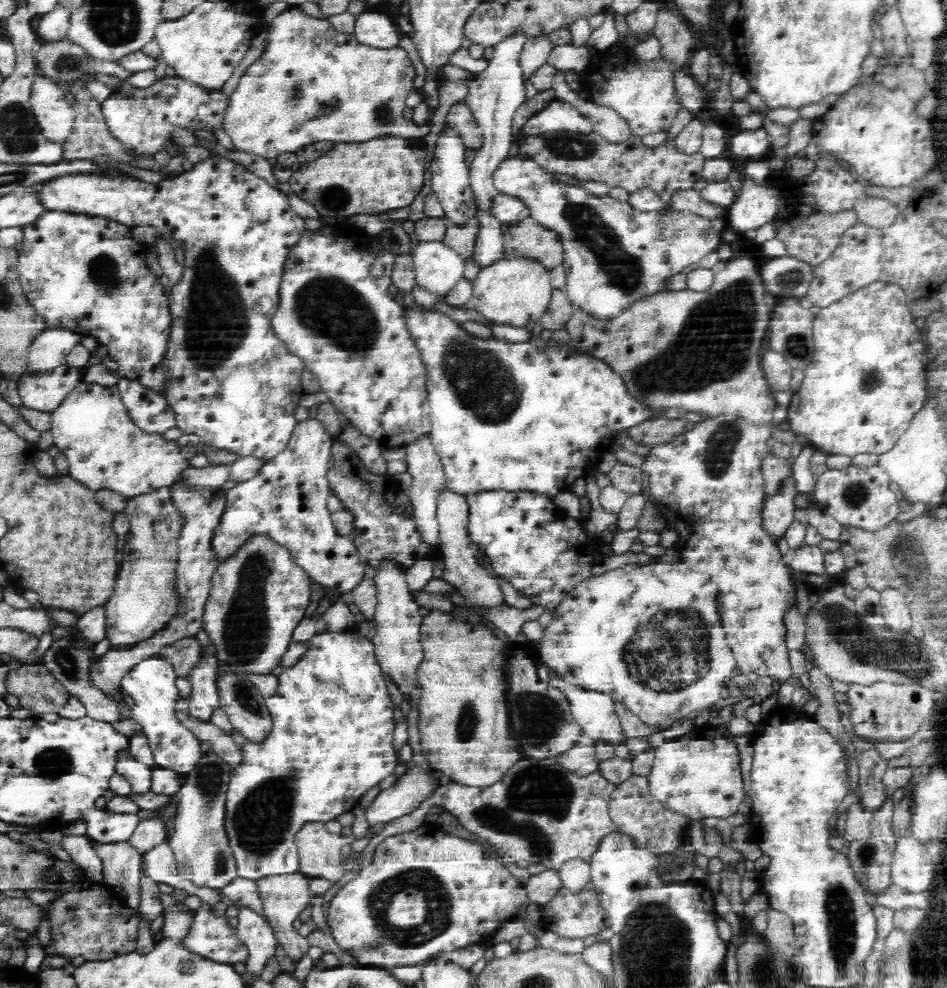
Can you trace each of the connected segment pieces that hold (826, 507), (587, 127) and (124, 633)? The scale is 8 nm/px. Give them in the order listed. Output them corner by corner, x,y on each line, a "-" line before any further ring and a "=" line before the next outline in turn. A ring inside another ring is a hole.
877,464
864,468
848,465
843,469
830,469
817,476
815,490
810,497
811,504
820,512
832,516
843,527
878,534
900,512
899,501
890,483
888,473
=
552,100
540,112
530,116
522,127
527,137
538,137
544,131
560,130
590,133
593,128
574,106
561,100
=
170,487
127,499
124,515
130,521
130,530
125,536
125,544
121,549
122,561
118,564
118,578
112,596
103,606
106,614
106,638
114,650
128,650
140,642
150,640
160,630
167,628
167,625
176,617
178,608
176,566
178,566
178,552
180,552
178,536
186,522
184,513
178,511
172,501

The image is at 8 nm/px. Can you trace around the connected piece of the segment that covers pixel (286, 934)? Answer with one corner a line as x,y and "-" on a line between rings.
294,873
274,876
273,878
260,877
257,879
255,882
258,887
260,899
262,899
262,904
264,905
264,914
266,914
268,922
272,925
273,933
276,935
278,944
282,944
286,955
288,955
294,964
296,964
304,954
307,954
310,946
319,946
323,952
331,952
336,955
341,966
361,967
358,960
350,954
350,952
345,952
330,934
320,936
320,932
314,932
314,936
304,936
300,935
300,933
294,929
294,920
309,906
311,897
309,894
308,876
302,875
301,873

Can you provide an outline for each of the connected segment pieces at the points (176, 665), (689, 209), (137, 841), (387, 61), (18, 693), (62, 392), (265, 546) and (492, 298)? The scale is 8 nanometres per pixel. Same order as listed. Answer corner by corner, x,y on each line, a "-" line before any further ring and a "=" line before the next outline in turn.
186,637
164,646
157,657
173,666
177,678
185,678
195,662
200,660
204,648
198,644
196,637
=
696,189
676,190
670,200
670,207
674,211
700,216
712,221
716,218
724,219
727,213
725,207
716,206
701,197
=
152,815
138,823
128,842
142,854
167,842
168,836
169,822
165,818
159,818
158,815
=
293,7
280,13
272,20
268,27
268,38
265,41
263,54
255,61
256,64
250,65
244,74
239,78
233,93
228,96
228,104
225,106
223,117
221,118
221,127
228,137
232,139
235,150
240,152
248,152
260,158
277,158
280,154
295,153
296,150
320,143
322,140
326,142
366,142
368,138
376,138
380,134
388,134
388,136
403,136
403,138
423,138
430,132
427,125
418,125
412,120
403,119
403,110
406,108
405,100
408,94
415,90
414,76
416,76
416,68
408,58
408,53
401,47
388,47
387,49
379,49
370,47
358,42
355,34
342,34
336,32
328,19
319,19
311,17
299,8
=
29,664
20,670
14,669
14,672
8,672
5,687
9,694
18,698
20,706
31,710
33,716
42,712
57,712
70,696
61,682
44,664
=
63,363
52,373
39,378
22,376
17,384
23,406
51,414
64,402
68,393
78,386
80,375
80,370
=
267,535
252,536
232,558
218,565
213,572
211,590
204,608
202,630
214,645
219,662
244,674
269,674
279,666
282,655
291,643
293,630
304,619
306,607
311,602
310,582
312,580
296,566
289,552
269,540
=
506,258
497,260
480,268
472,284
473,298
470,306
483,314
484,318
496,324
506,324
522,328
528,322
538,322
551,301
554,288
549,270
539,262
525,258

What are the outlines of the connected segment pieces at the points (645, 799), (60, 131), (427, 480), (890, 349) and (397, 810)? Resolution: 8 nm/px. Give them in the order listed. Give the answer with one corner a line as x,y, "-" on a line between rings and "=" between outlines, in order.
636,774
615,788
607,802
607,807
617,832
630,836
634,846
651,851
656,856
671,854
678,849
678,846
682,846
682,842
688,840
689,832
694,824
687,816
667,809
652,797
648,778
=
31,73
31,109
38,127
49,140
64,144
72,132
75,111
68,104
65,93
55,82
42,74
=
428,434
422,436
422,438
416,440
412,446
406,448
405,458
408,463
407,472
412,477
412,486
406,489
405,492
410,497
412,505
414,505
414,521
416,521
416,525
418,525
418,531
422,533
422,539
428,541
432,546
438,546
439,526
436,516
438,496
448,490
443,464
=
876,281
821,308
812,321
813,360
803,370
804,380
802,380
800,388
797,388
797,391
793,393
784,426
792,432
796,432
797,435
802,434
809,441
810,446
815,450
822,451
825,455
843,454
854,457
862,453
881,455
888,452
894,446
896,439
910,425
910,420
914,418
914,414
922,408
925,399
926,382
924,379
924,365
922,365
924,342
922,342
920,328
915,324
915,318
910,315
908,303
901,287
892,283
=
408,765
405,774
390,788
381,790
366,808
365,816
369,828
410,814
436,790
434,784
438,783
437,776
432,770

